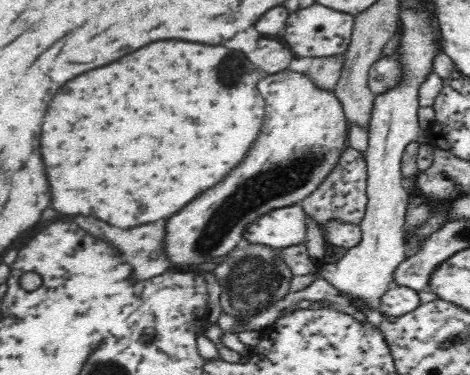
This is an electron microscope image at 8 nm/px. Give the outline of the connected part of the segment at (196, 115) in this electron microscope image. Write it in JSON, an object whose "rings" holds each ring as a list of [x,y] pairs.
{"rings":[[[160,40],[70,80],[56,92],[40,136],[54,210],[66,216],[96,216],[118,228],[176,214],[236,168],[254,144],[264,124],[265,101],[256,88],[260,74],[264,72],[256,70],[240,50]]]}

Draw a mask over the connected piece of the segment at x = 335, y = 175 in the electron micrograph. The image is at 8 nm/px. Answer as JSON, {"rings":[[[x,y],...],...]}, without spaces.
{"rings":[[[349,145],[342,151],[334,170],[310,196],[301,200],[306,214],[320,225],[326,220],[341,220],[360,225],[365,215],[367,197],[367,164],[362,154]]]}

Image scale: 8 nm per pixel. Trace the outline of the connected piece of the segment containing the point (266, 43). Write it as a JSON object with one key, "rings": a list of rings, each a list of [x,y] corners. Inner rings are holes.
{"rings":[[[262,38],[258,42],[258,48],[252,50],[248,54],[248,58],[256,68],[260,68],[268,74],[276,74],[276,72],[288,68],[296,56],[286,44],[275,39],[268,40],[266,38],[264,40]]]}

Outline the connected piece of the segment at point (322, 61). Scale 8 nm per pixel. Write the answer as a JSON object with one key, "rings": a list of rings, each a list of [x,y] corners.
{"rings":[[[346,52],[328,57],[314,57],[306,72],[308,78],[316,84],[316,87],[334,91],[341,77],[345,56]]]}

